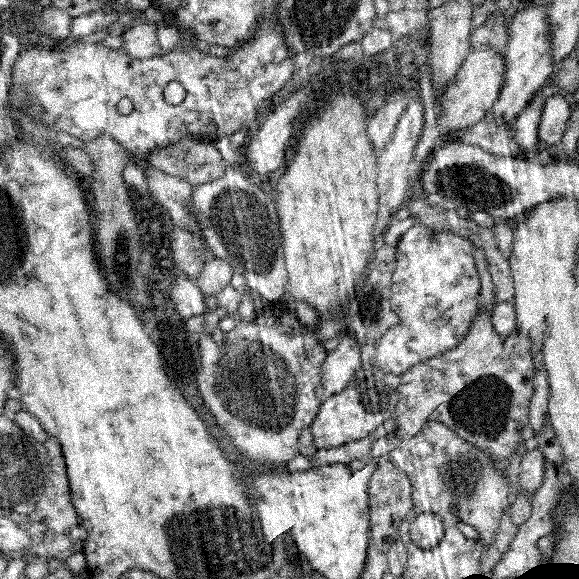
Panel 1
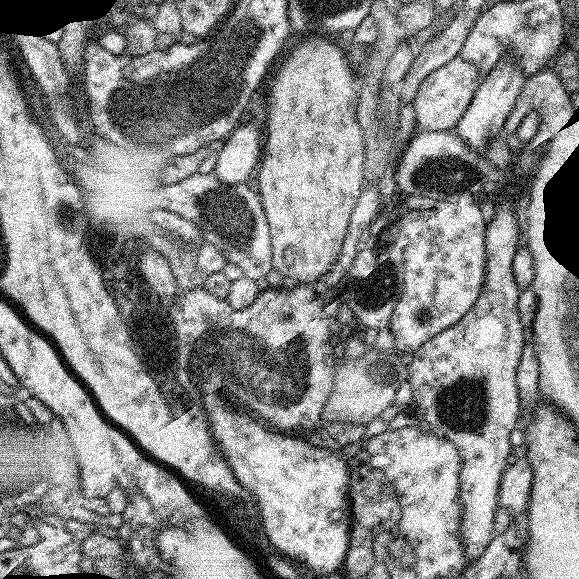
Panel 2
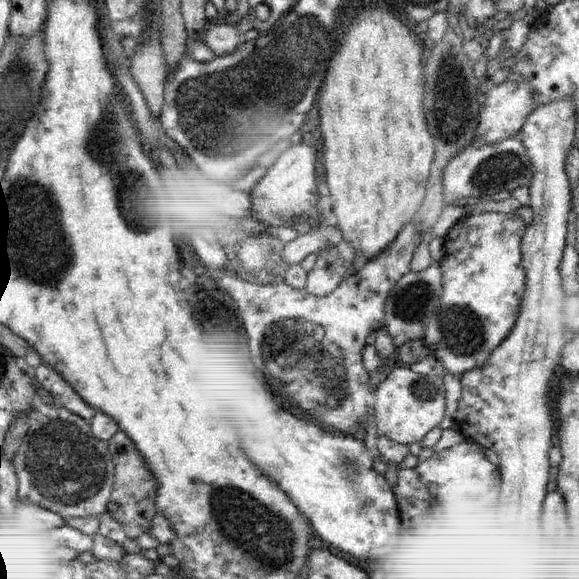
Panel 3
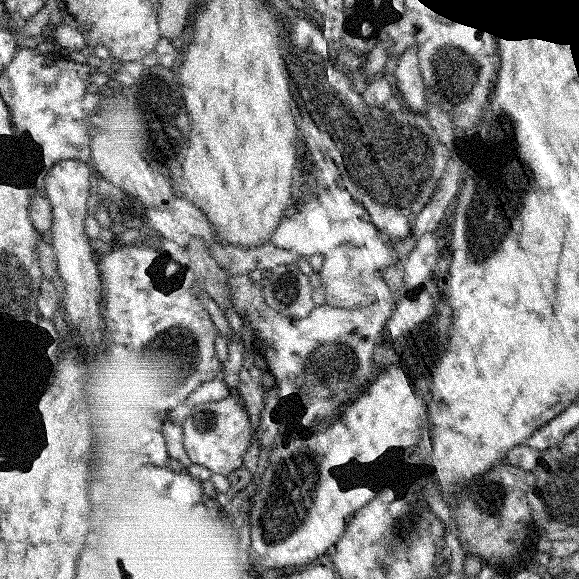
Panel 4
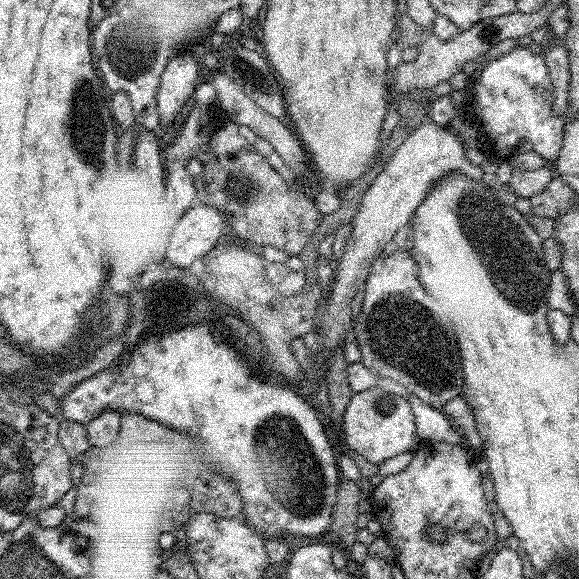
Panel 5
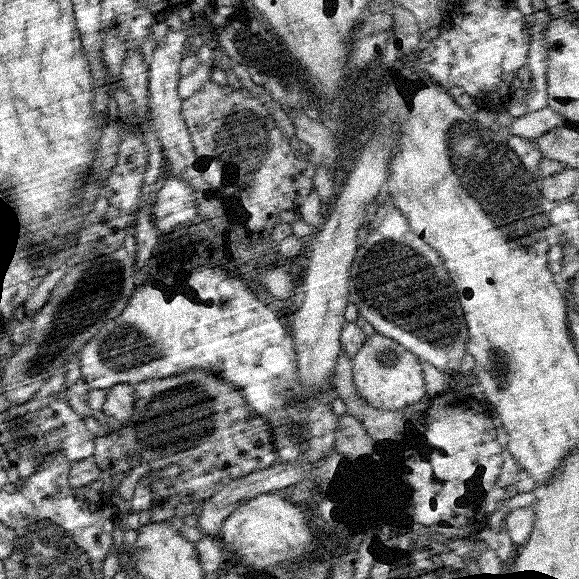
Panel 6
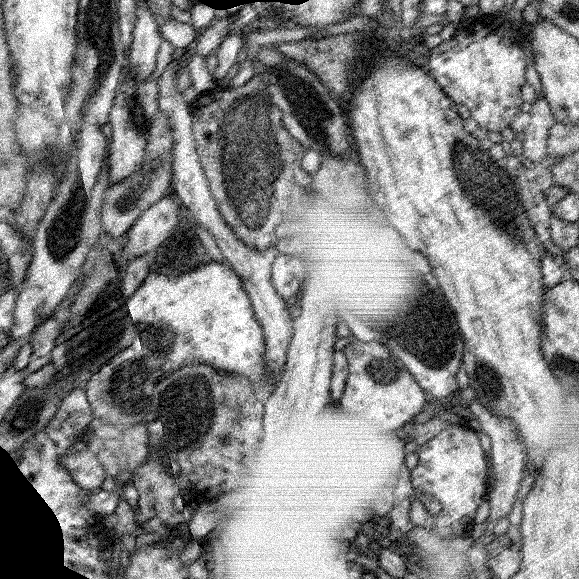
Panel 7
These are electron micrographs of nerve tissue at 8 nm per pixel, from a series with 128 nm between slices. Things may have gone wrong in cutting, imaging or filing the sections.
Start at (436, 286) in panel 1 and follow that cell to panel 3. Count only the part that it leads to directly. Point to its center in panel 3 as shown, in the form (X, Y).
(483, 270)

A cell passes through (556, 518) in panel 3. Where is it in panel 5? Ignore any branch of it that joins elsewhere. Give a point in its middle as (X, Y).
(504, 578)

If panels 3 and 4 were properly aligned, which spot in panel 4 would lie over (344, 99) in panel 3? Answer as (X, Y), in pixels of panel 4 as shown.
(264, 126)

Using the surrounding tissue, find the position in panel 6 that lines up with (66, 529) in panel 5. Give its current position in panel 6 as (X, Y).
(76, 496)

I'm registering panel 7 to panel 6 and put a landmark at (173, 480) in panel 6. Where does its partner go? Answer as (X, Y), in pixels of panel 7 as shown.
(169, 521)

